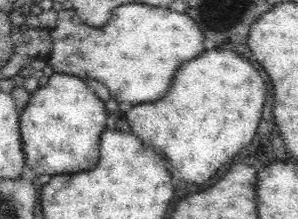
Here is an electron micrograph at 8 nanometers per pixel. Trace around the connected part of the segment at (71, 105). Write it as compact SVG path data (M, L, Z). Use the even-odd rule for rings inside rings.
M54 72L44 87L38 87L20 113L20 139L24 159L38 175L78 173L98 165L100 135L107 128L109 112L88 82L70 73Z

